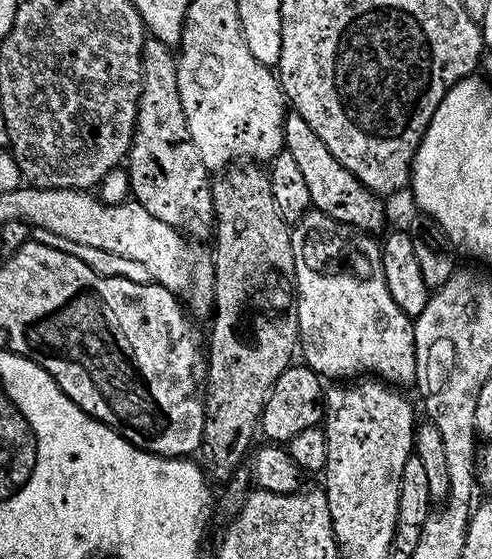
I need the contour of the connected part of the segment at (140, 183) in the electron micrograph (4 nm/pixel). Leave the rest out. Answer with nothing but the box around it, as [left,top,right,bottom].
[126,37,214,228]

